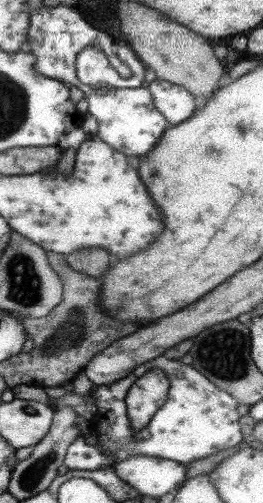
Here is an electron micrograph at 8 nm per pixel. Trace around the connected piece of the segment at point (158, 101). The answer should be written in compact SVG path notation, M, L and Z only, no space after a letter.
M154 79L149 82L147 89L156 110L166 119L169 126L184 122L196 110L194 96L176 83Z

